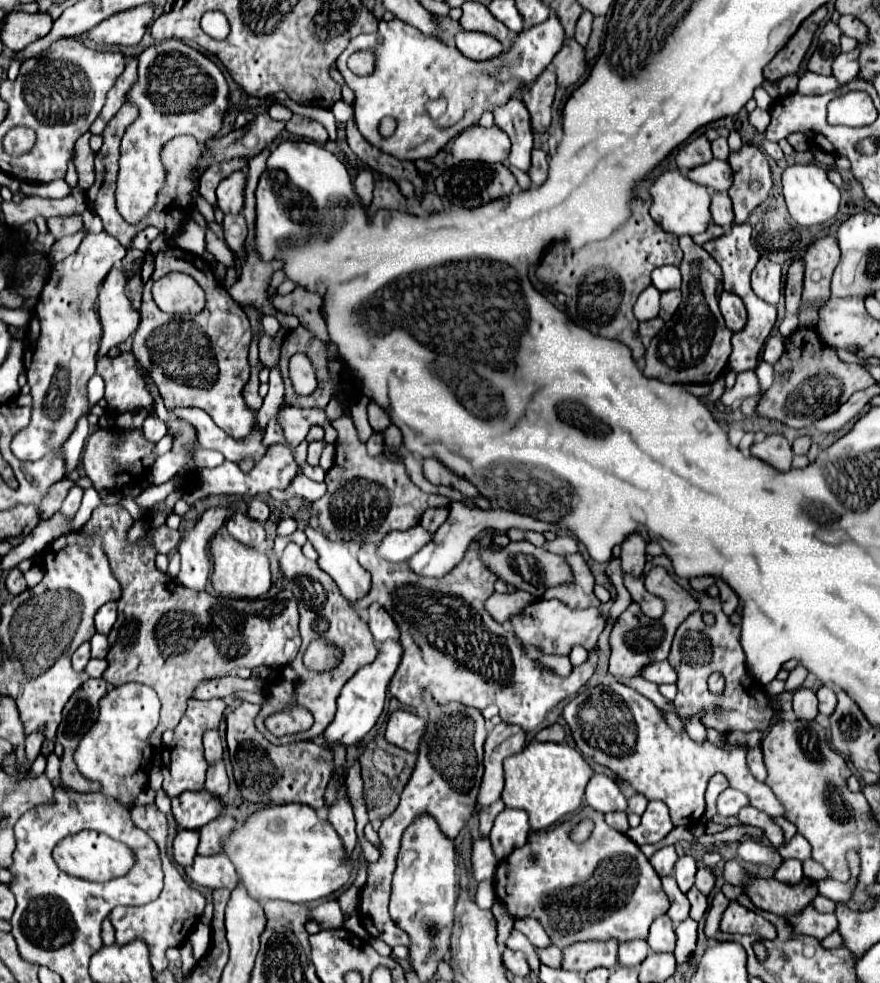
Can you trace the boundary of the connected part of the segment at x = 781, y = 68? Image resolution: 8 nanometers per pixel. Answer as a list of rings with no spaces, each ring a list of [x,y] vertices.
[[[822,6],[814,14],[810,14],[810,18],[806,18],[806,22],[802,22],[802,26],[790,38],[790,42],[764,68],[764,78],[766,80],[780,80],[786,74],[798,72],[798,66],[800,66],[802,58],[806,56],[820,22],[826,18],[826,12],[828,12],[826,6]]]

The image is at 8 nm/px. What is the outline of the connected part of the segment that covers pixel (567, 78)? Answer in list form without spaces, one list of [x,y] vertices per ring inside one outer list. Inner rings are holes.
[[[566,40],[562,50],[552,60],[560,88],[568,88],[586,72],[584,48],[576,40]]]

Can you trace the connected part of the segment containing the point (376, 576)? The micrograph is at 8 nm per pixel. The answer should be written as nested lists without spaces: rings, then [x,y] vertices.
[[[364,544],[360,550],[360,562],[362,566],[372,574],[372,588],[370,592],[354,602],[356,610],[364,610],[370,604],[380,604],[386,608],[386,612],[394,618],[400,632],[400,646],[404,650],[402,660],[398,664],[398,670],[394,678],[390,680],[390,694],[398,698],[402,704],[412,706],[416,710],[428,710],[428,704],[424,700],[424,692],[430,692],[432,700],[440,706],[448,702],[458,702],[470,708],[484,710],[488,704],[496,704],[500,708],[500,718],[506,724],[518,724],[524,732],[534,732],[544,722],[546,714],[556,708],[558,702],[570,698],[576,694],[596,672],[598,664],[598,646],[594,646],[588,652],[588,660],[580,666],[574,666],[570,676],[562,678],[556,676],[550,668],[540,668],[538,662],[530,660],[526,656],[514,636],[514,632],[508,632],[506,626],[498,624],[488,610],[484,608],[484,602],[494,592],[494,574],[478,562],[476,548],[468,548],[462,562],[454,566],[444,578],[420,578],[410,570],[406,562],[390,562],[384,558],[378,558],[378,544]]]

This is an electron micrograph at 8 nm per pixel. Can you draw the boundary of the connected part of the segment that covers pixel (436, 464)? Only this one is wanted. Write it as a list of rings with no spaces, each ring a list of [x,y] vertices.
[[[434,456],[424,458],[424,474],[426,474],[426,478],[428,478],[432,484],[452,486],[452,488],[460,490],[466,498],[478,496],[478,490],[476,490],[476,486],[474,486],[470,480],[458,476],[456,472],[452,472],[448,466],[444,466],[444,464],[442,464],[438,458],[434,458]]]

